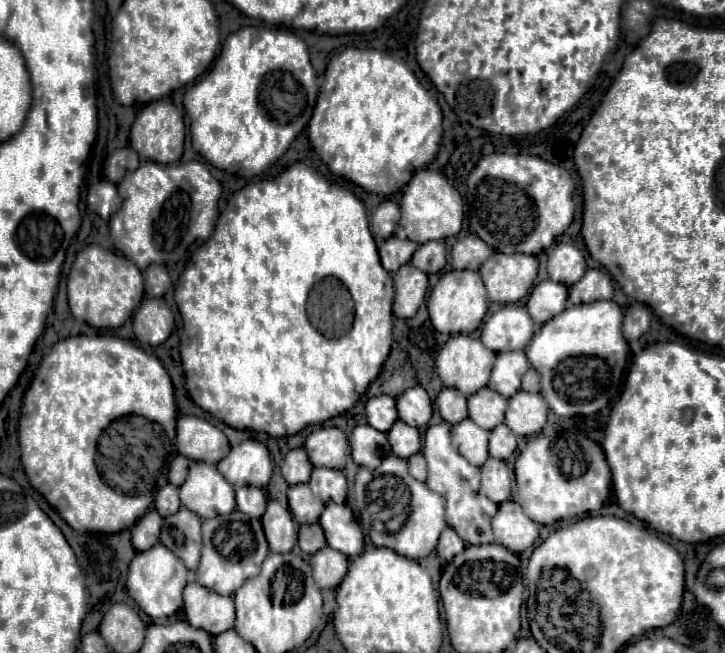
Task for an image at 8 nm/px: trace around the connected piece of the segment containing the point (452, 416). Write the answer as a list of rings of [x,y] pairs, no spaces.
[[[443,388],[437,396],[437,406],[449,424],[459,424],[467,418],[467,398],[455,388]]]

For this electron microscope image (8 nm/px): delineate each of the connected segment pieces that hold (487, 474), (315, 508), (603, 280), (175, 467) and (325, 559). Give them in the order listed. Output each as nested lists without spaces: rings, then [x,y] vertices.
[[[489,458],[483,466],[481,466],[481,492],[501,504],[505,500],[509,500],[511,494],[511,472],[507,468],[507,464],[503,460],[497,458]]]
[[[307,484],[291,486],[287,492],[289,510],[299,524],[313,524],[319,520],[325,504],[311,494]]]
[[[587,270],[585,276],[569,288],[569,302],[583,304],[583,302],[597,302],[597,300],[611,300],[613,298],[613,278],[607,270]]]
[[[175,456],[169,468],[169,482],[175,486],[181,486],[187,478],[187,470],[189,470],[189,460],[183,456]]]
[[[329,546],[319,550],[319,554],[313,554],[309,564],[313,570],[315,584],[321,590],[323,588],[337,588],[347,574],[347,556],[337,550],[331,550]]]

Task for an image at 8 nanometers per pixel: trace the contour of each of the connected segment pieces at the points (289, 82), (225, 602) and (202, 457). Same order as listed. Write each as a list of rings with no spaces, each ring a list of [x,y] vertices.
[[[281,27],[241,28],[227,38],[221,48],[221,58],[215,60],[205,80],[191,86],[183,98],[193,148],[215,168],[229,174],[259,174],[275,164],[305,128],[313,114],[317,92],[317,76],[309,62],[309,50],[298,35]]]
[[[191,582],[185,586],[183,598],[185,598],[187,622],[191,626],[201,628],[211,636],[217,636],[233,628],[235,622],[233,596],[215,594],[213,590],[207,590],[205,586]]]
[[[181,416],[177,420],[177,450],[179,454],[205,462],[217,464],[229,454],[229,442],[225,434],[197,416]]]

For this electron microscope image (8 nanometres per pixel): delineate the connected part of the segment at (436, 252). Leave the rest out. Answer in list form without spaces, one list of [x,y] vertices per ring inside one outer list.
[[[425,242],[413,254],[411,264],[427,274],[439,272],[445,266],[445,244],[443,242]]]

